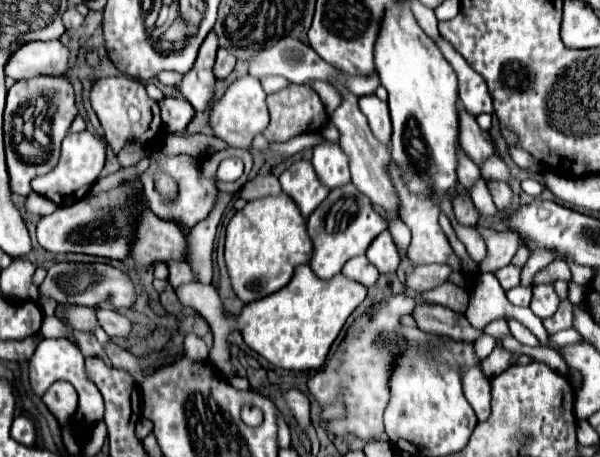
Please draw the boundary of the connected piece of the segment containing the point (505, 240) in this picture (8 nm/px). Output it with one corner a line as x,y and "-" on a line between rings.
478,224
472,228
476,228
476,232
482,236
482,240
486,242
486,248
488,248
488,256
482,260
482,264
478,264
480,272
494,272
494,270
510,264
512,256
522,246
522,238
514,232
498,232
492,228
478,226

